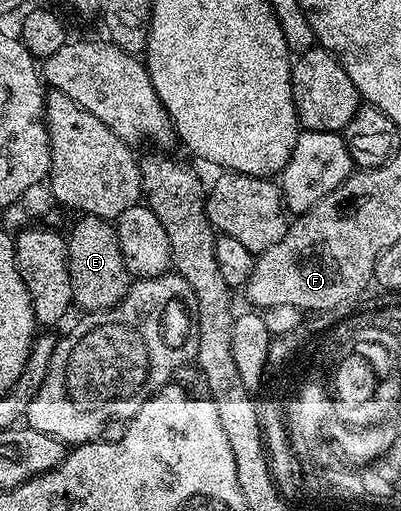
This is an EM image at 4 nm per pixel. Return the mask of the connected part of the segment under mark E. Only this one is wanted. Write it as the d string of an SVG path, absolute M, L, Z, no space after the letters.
M83 215L76 219L79 220L72 225L71 235L66 236L73 303L76 308L79 306L80 312L83 313L106 311L127 296L133 277L125 269L114 222L96 215Z

